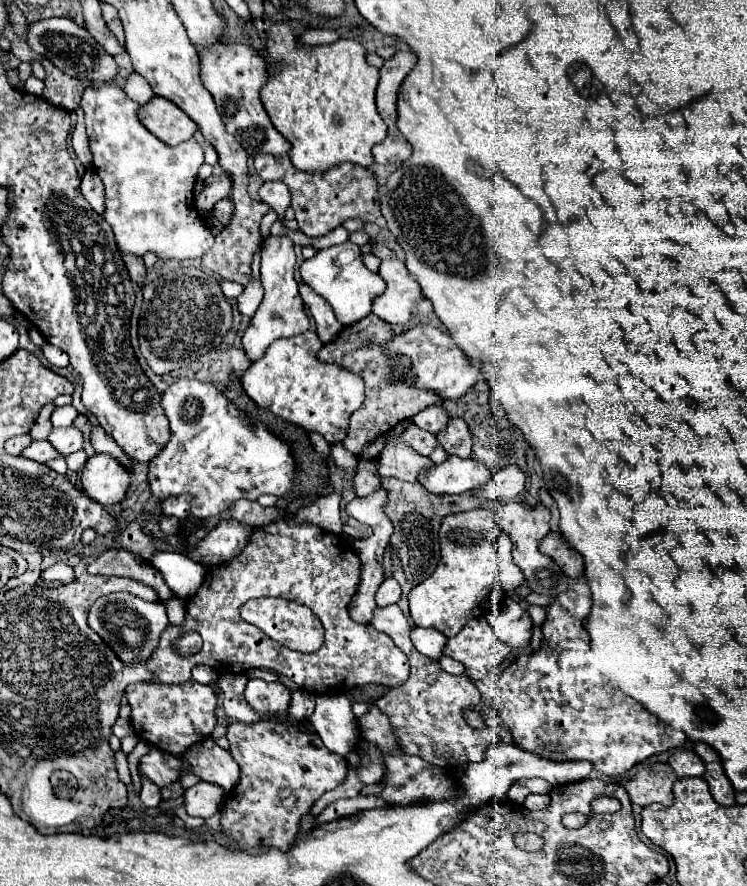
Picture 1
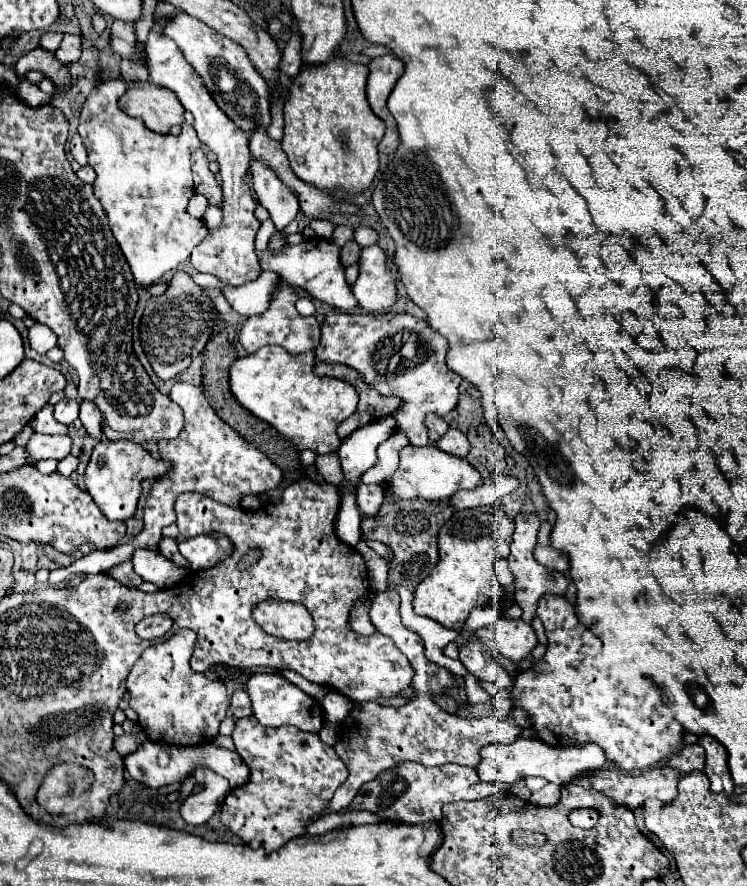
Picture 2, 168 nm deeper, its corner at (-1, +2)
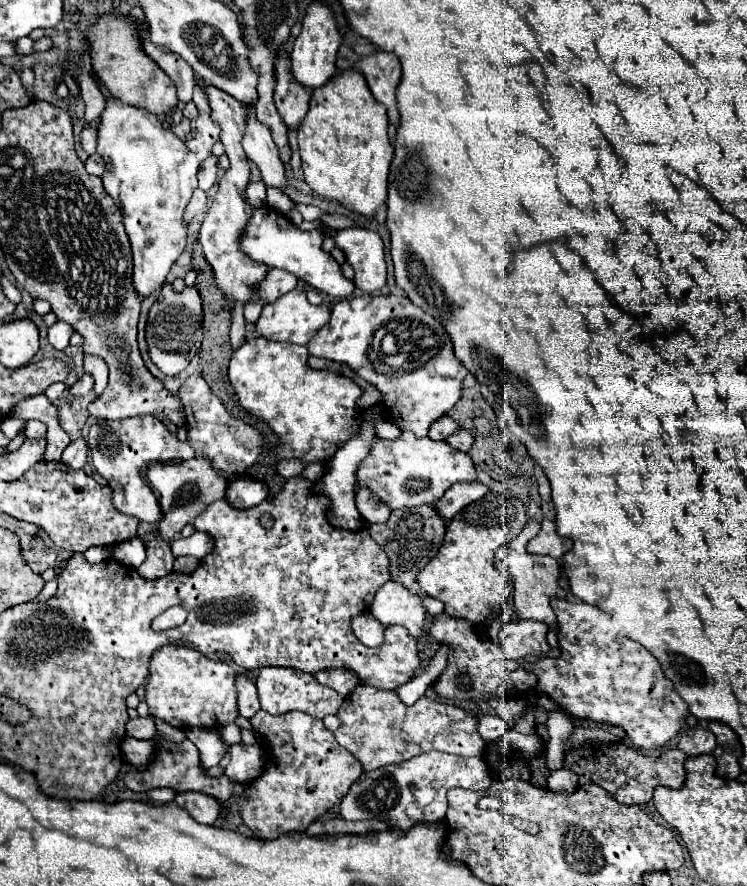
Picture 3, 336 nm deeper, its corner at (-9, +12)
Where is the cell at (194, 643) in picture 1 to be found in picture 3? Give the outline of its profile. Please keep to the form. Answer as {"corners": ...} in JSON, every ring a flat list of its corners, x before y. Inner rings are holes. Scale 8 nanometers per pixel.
{"corners":[[167,646,167,648,159,648,153,654,151,660,151,674,149,674,149,682,147,682,147,694,145,694,145,702,149,704,149,714,155,718,165,720,167,724,187,730,193,726,201,726,201,728,219,728,225,726,229,722,233,722,237,718,237,696,235,696,235,670,233,666,225,664,225,662,217,662,211,660,207,656,203,656,201,652,193,650,193,648,185,648,185,646]]}

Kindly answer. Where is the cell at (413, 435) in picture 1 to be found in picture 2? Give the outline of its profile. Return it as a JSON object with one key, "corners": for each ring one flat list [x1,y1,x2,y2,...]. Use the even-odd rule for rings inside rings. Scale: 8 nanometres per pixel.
{"corners":[[327,312,321,324,321,344,315,348,317,360,347,364,365,376,365,382,385,396,399,396,403,404,393,414,397,426,407,434,411,446,427,446,429,434,423,424,429,412,447,414,459,402,461,376,445,364,447,340,437,334,427,320,411,314,347,314],[387,358,387,372,377,370,377,362]]}

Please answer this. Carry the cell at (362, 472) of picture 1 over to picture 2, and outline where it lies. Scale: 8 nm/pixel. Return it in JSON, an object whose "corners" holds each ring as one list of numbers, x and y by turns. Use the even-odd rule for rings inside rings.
{"corners":[[363,486,357,488,357,502,365,516,375,516,379,512,379,506,383,504,385,494,381,486]]}

